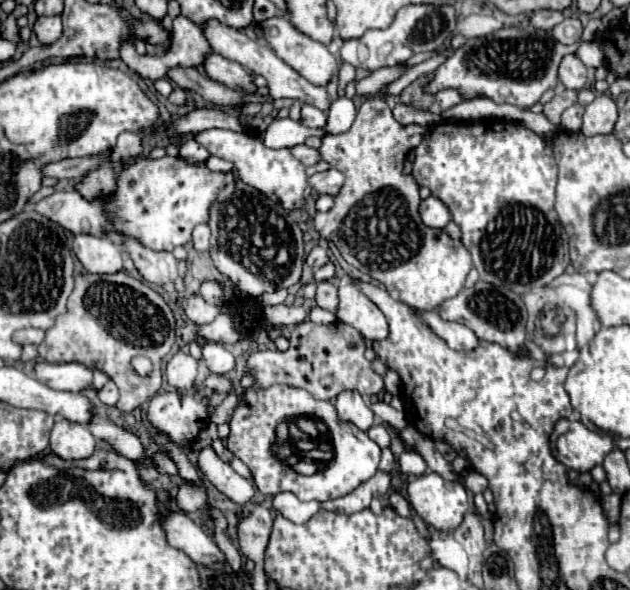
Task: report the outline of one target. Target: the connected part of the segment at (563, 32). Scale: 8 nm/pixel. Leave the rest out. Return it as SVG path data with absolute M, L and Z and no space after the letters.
M566 17L562 23L558 23L552 29L552 35L554 35L554 39L558 39L564 45L572 45L572 43L576 43L580 39L582 25L580 25L580 21L576 17Z

